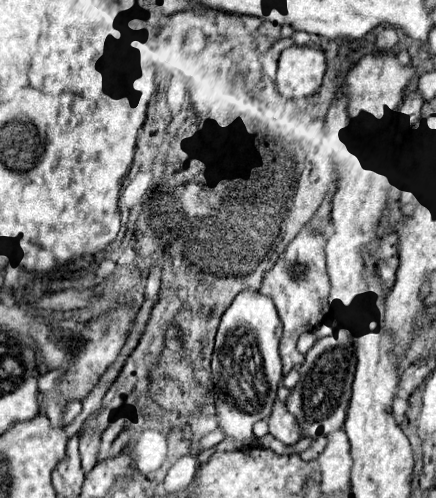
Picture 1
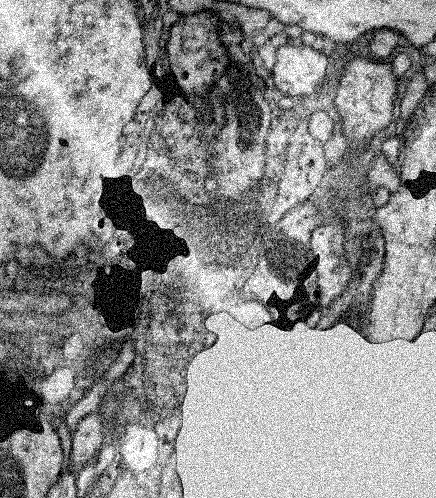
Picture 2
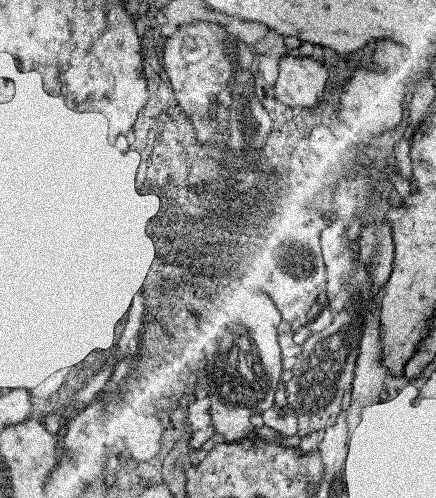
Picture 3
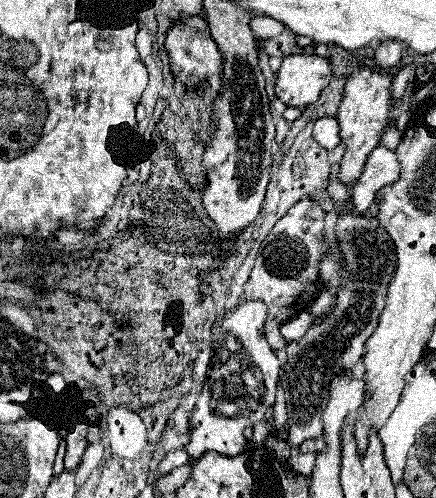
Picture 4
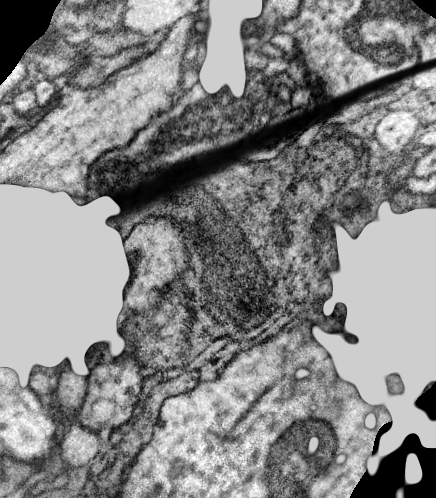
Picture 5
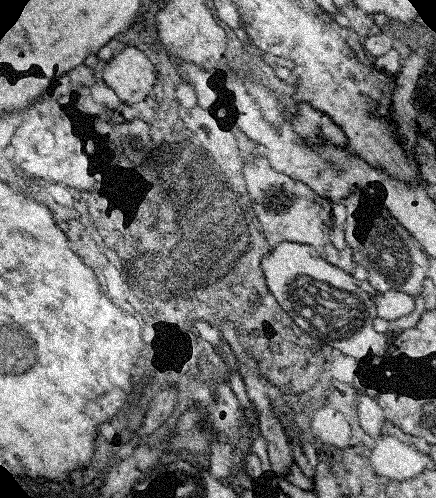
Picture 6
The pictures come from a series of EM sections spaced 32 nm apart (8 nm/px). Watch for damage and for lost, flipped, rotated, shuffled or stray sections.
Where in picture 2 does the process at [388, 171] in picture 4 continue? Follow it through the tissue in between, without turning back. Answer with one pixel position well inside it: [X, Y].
[381, 174]

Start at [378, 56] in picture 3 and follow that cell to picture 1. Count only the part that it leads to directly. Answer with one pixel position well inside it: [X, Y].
[389, 37]

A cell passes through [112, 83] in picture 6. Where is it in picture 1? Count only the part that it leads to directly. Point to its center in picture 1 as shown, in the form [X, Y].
[301, 70]

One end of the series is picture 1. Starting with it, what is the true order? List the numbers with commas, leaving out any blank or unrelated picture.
1, 6, 3, 2, 5, 4

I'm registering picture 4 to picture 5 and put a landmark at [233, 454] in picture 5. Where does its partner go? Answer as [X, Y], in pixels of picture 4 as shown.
[73, 87]

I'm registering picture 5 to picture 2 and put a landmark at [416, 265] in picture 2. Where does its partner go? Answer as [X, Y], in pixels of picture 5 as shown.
[79, 127]

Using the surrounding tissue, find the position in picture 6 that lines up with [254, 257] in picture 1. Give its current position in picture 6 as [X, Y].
[240, 228]

